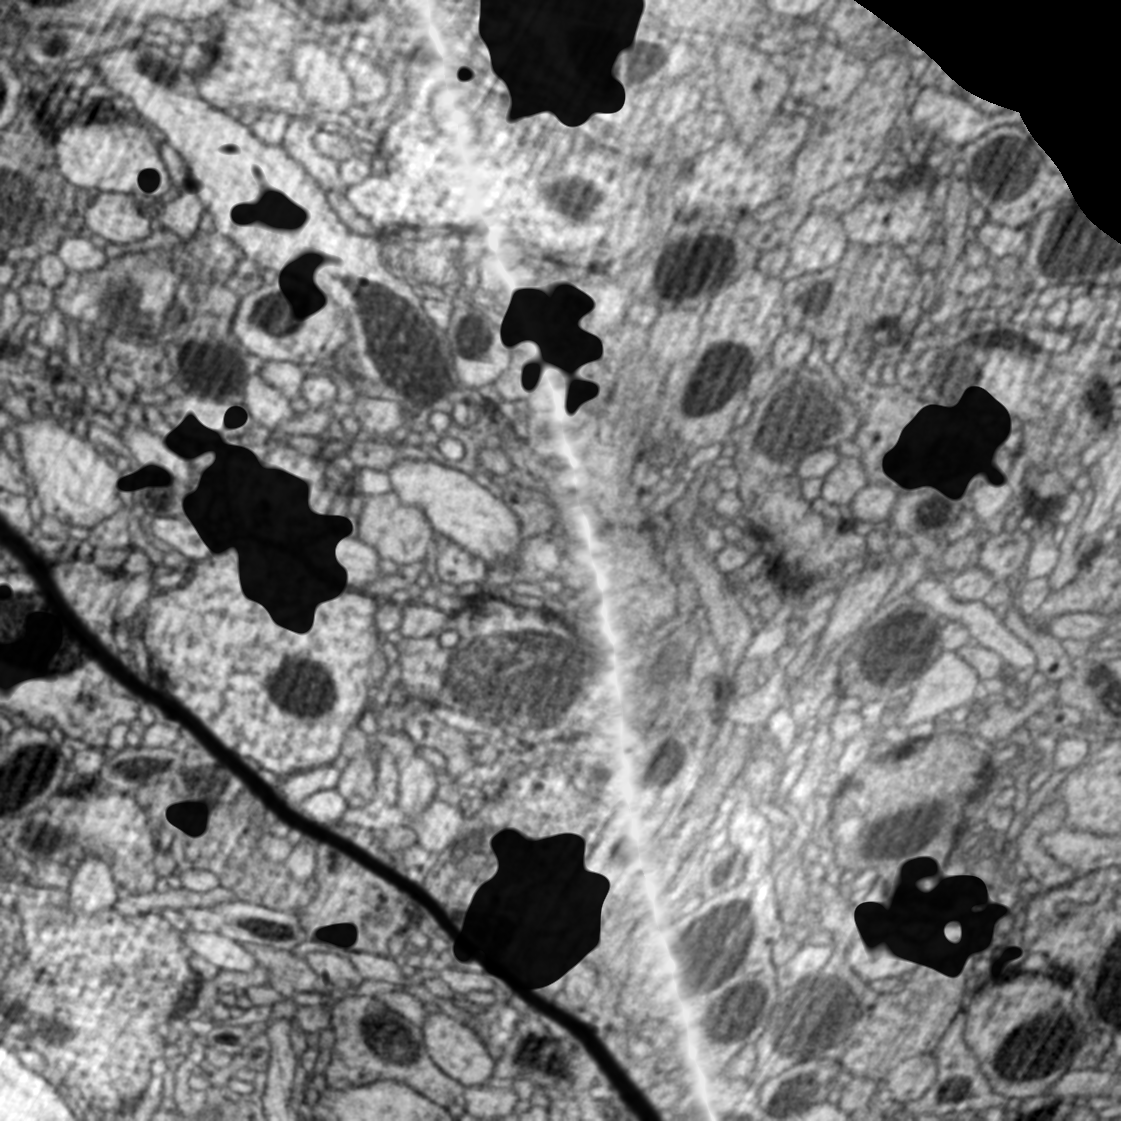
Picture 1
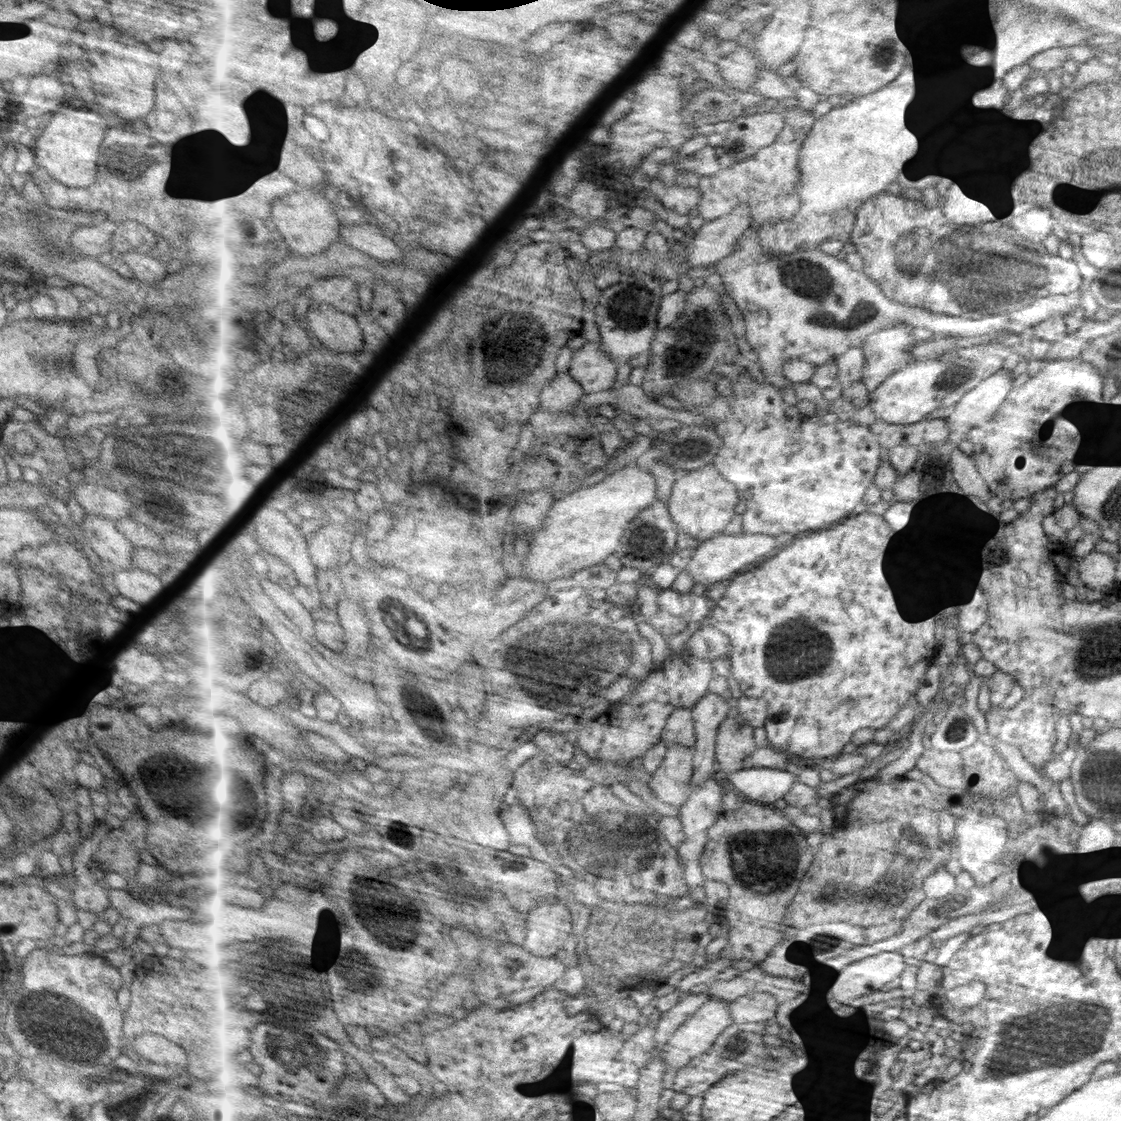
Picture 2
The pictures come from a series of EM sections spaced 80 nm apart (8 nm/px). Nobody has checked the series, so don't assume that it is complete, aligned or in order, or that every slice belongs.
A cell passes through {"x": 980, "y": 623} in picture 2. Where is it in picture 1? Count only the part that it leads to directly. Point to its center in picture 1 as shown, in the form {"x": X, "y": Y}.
{"x": 135, "y": 592}

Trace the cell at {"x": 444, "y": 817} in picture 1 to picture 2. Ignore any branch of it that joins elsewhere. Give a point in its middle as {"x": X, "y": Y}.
{"x": 672, "y": 784}

